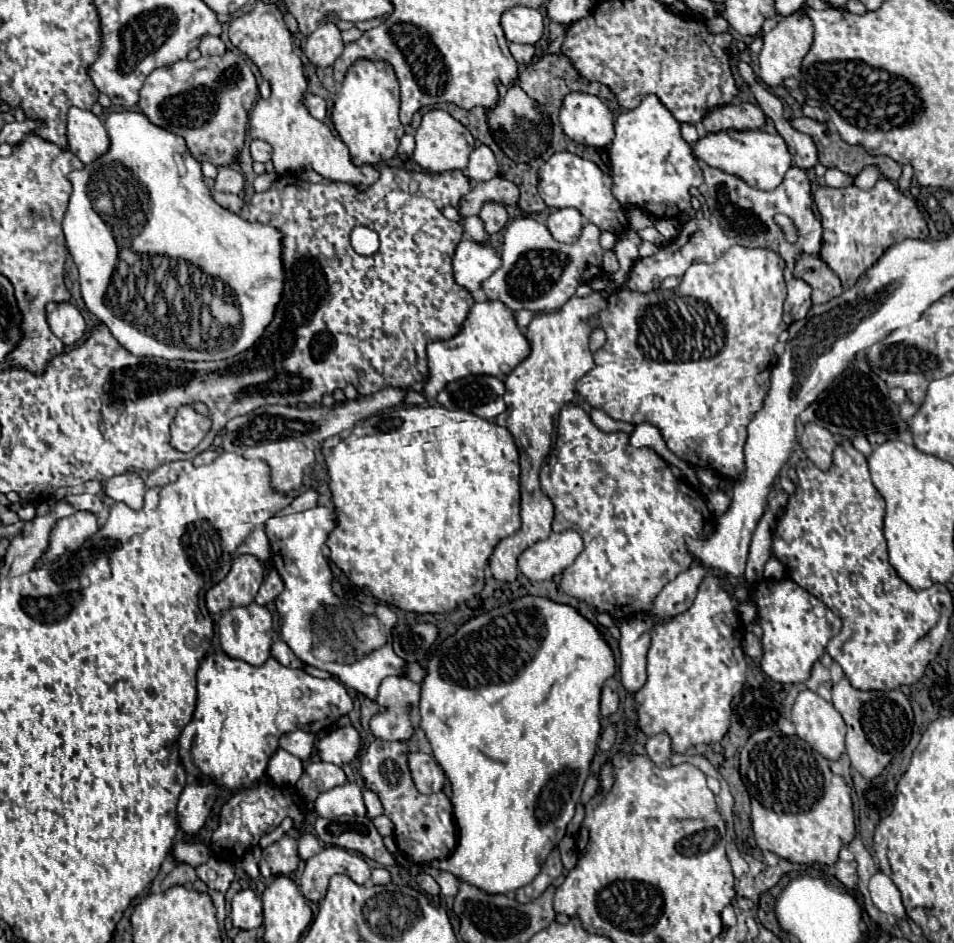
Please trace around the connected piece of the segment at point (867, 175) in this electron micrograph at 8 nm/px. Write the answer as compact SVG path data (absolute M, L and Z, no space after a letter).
M865 167L857 177L855 177L855 185L859 189L871 189L879 179L879 171L875 167Z

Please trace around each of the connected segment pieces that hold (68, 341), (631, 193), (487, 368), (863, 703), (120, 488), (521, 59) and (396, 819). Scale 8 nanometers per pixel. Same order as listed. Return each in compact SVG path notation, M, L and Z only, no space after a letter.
M47 303L47 323L65 345L73 345L85 333L85 321L71 303Z
M653 93L647 95L639 107L617 117L609 159L615 199L619 203L637 205L655 217L675 217L677 213L691 209L689 189L703 183L703 171L691 145L681 137L679 121Z
M499 301L475 303L455 337L447 341L433 341L427 345L429 379L423 387L423 395L427 399L435 399L439 391L447 387L447 383L467 375L491 375L491 377L509 375L527 355L529 343L525 335L519 331L513 311L503 307L503 303Z
M845 677L833 685L833 707L847 723L847 755L853 769L865 779L879 777L883 769L903 751L913 735L913 709L909 697L901 689L893 691L859 691Z
M123 473L123 475L111 477L105 483L107 497L111 497L113 501L121 501L135 511L139 511L143 507L145 491L147 491L147 487L137 473Z
M511 43L509 49L511 49L511 55L517 59L517 63L523 63L523 65L531 63L531 59L533 59L533 55L535 55L535 47L533 47L533 45Z
M375 739L361 757L361 775L365 787L375 791L383 803L385 815L395 825L395 843L399 851L413 863L429 863L445 859L457 847L457 827L453 821L453 807L445 793L423 795L415 789L407 765L409 747L403 741Z

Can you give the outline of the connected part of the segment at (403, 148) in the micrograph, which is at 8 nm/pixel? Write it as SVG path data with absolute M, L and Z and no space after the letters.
M405 135L401 139L401 145L399 145L399 151L397 153L399 153L401 159L411 159L413 151L415 151L415 139L413 139L413 135Z

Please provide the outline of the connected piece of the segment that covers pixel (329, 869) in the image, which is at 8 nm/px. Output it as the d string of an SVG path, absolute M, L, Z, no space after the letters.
M327 847L305 863L299 887L309 901L321 901L327 893L329 879L337 873L345 873L355 883L363 885L371 877L371 867L353 851L343 847Z

